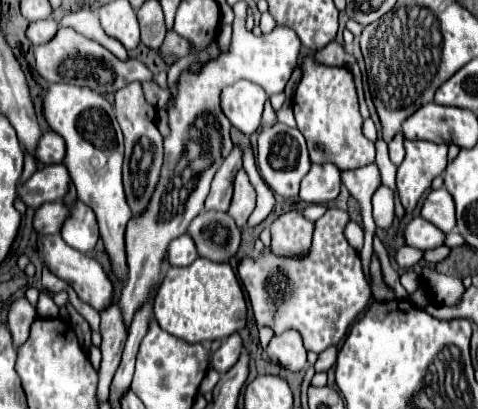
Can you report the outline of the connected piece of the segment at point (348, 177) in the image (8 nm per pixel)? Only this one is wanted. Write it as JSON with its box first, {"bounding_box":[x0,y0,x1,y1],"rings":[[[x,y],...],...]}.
{"bounding_box":[340,163,382,283],"rings":[[[371,163],[371,165],[365,165],[365,167],[341,171],[340,175],[342,183],[360,205],[364,229],[364,245],[360,251],[360,257],[365,279],[367,279],[367,283],[371,283],[369,266],[373,255],[373,237],[376,232],[376,224],[373,223],[371,199],[373,193],[382,183],[381,177],[379,177],[379,169],[377,169],[375,163]]]}

